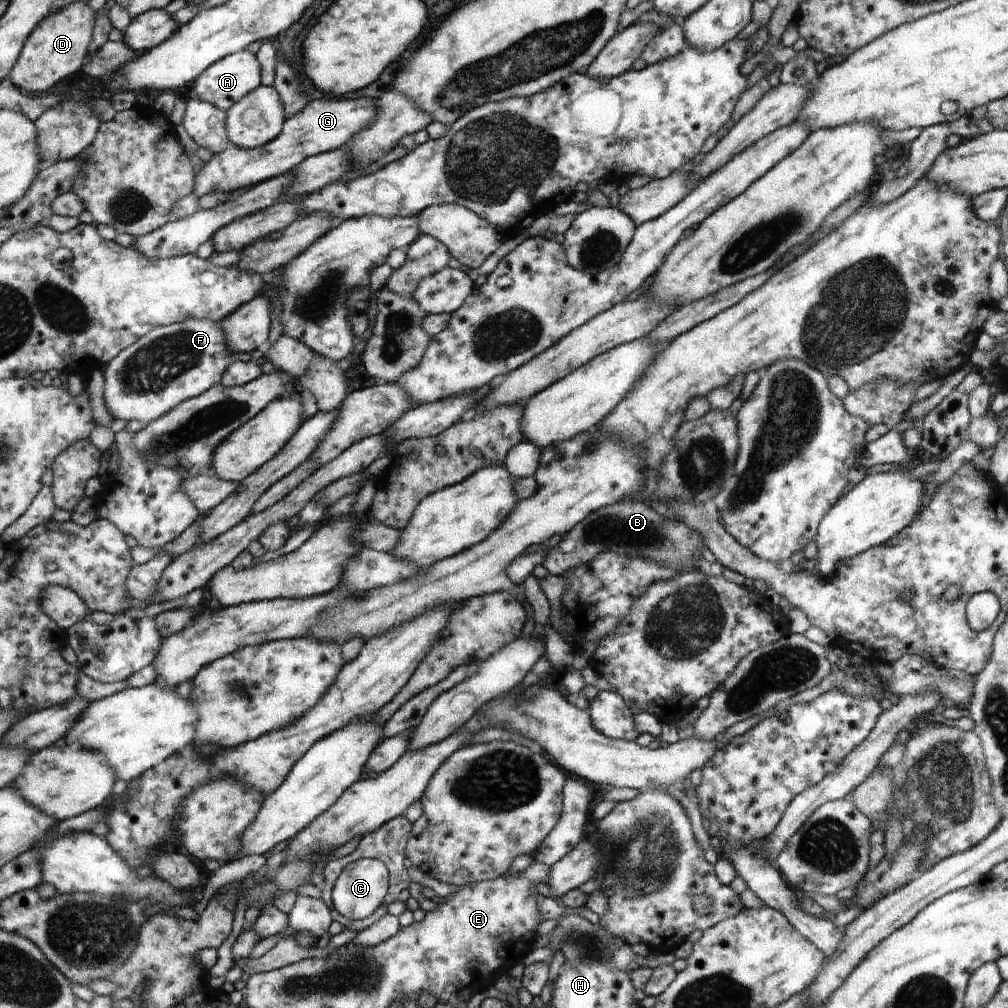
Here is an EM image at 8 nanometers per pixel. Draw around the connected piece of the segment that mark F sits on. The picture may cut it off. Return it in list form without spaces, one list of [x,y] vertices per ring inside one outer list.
[[[188,318],[175,324],[161,325],[146,332],[137,343],[127,347],[102,368],[104,374],[104,404],[109,415],[124,422],[150,422],[152,418],[166,415],[182,402],[195,398],[216,384],[221,383],[226,368],[232,362],[226,332],[220,321],[208,318]]]

